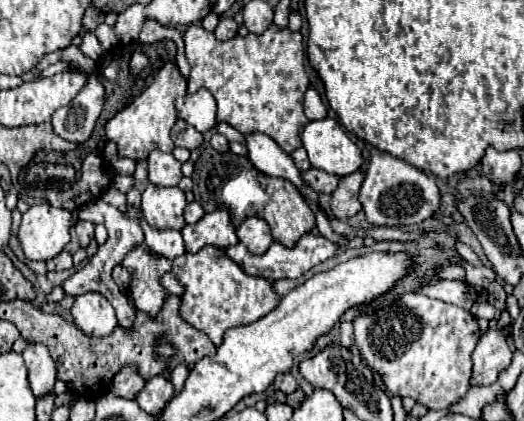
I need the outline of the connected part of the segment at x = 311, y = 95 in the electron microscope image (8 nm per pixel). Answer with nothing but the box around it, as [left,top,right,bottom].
[304,87,326,121]

